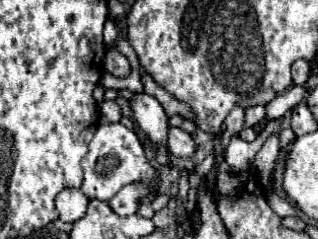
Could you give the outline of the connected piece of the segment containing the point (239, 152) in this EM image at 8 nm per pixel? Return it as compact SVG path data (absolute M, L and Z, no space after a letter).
M276 118L276 120L268 120L266 128L256 136L254 142L246 142L242 140L238 134L232 136L228 148L226 148L226 154L224 154L224 160L226 164L234 170L234 172L246 172L250 166L252 166L252 160L256 156L256 152L262 148L264 140L274 134L274 132L280 132L280 124L282 124L282 118Z

